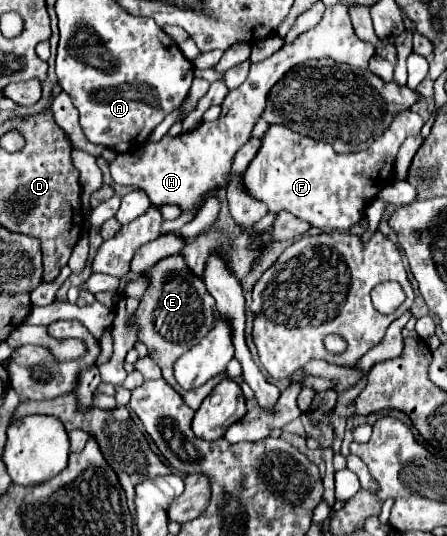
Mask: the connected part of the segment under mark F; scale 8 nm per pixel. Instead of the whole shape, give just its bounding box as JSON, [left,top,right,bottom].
[242,111,424,229]

